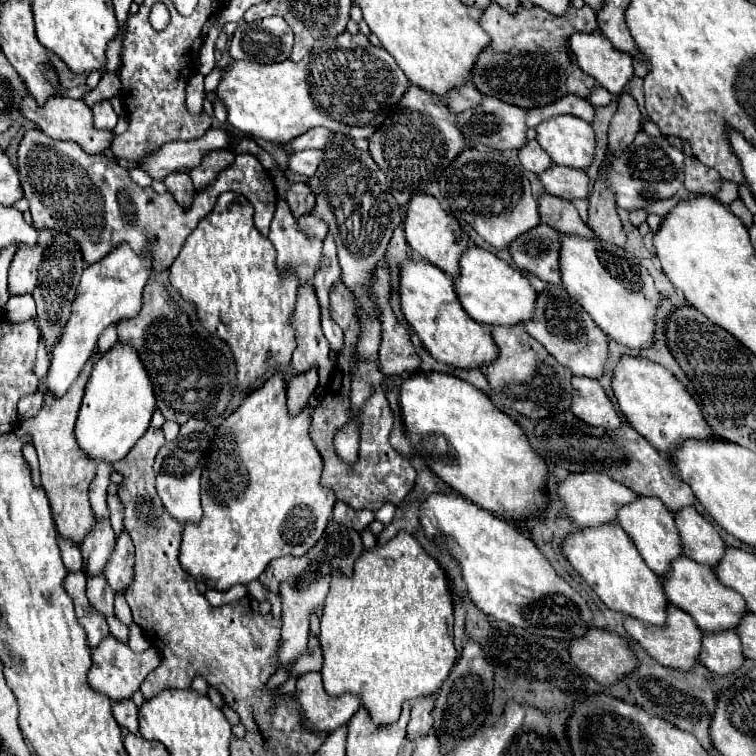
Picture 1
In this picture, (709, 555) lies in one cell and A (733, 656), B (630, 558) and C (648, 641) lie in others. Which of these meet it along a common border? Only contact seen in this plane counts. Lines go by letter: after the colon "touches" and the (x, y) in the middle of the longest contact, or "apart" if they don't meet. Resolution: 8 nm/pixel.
A: apart
B: apart
C: apart

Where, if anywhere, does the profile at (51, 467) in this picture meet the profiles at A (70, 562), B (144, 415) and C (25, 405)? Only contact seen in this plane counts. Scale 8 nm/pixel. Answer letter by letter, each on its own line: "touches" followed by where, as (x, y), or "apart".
A: touches (69, 538)
B: touches (78, 414)
C: touches (38, 410)

